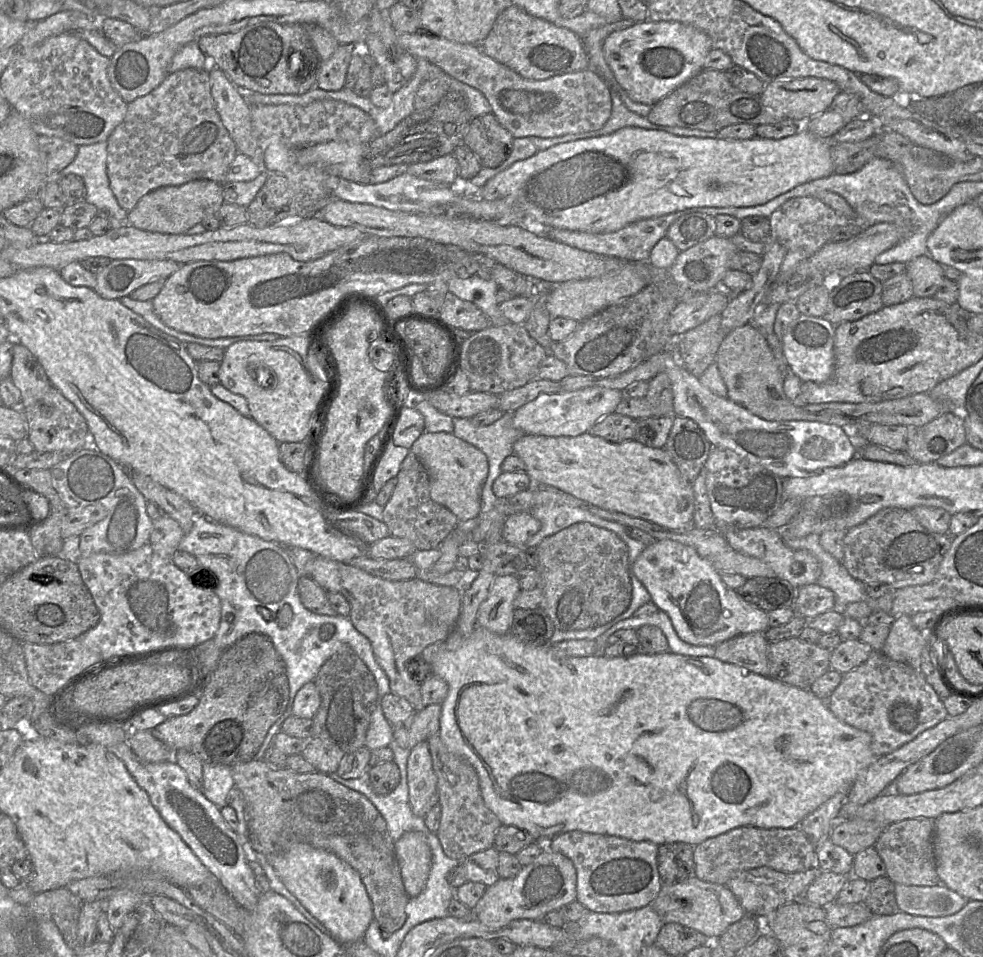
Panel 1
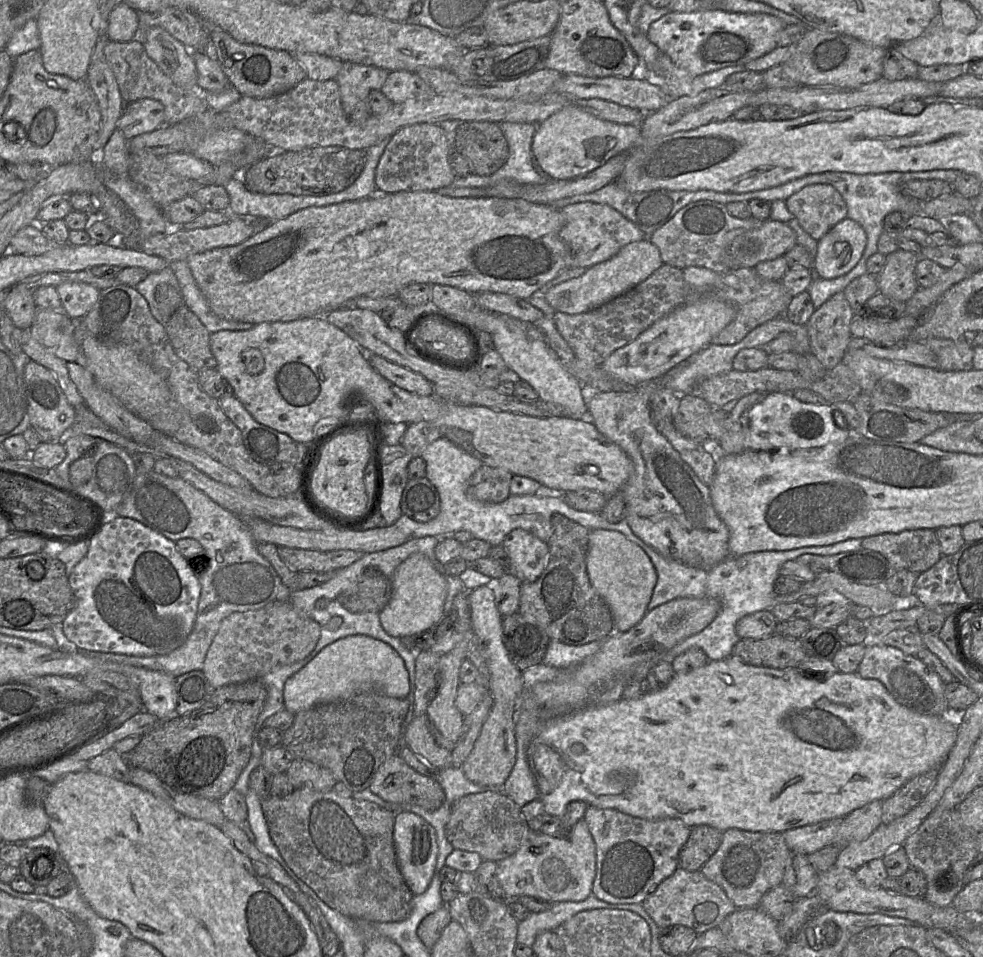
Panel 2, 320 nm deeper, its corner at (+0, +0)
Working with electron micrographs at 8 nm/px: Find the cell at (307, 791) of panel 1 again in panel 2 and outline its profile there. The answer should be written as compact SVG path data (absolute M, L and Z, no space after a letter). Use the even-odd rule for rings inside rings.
M298 788L286 796L270 795L261 800L269 835L282 858L307 886L330 908L371 923L401 922L407 919L413 907L413 893L406 884L394 848L395 814L375 803L344 798L335 791L316 791Z

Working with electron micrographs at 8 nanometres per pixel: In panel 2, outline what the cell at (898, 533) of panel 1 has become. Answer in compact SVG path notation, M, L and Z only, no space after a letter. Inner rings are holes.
M915 529L885 533L862 540L862 549L878 552L898 571L922 573L942 557L935 530Z

